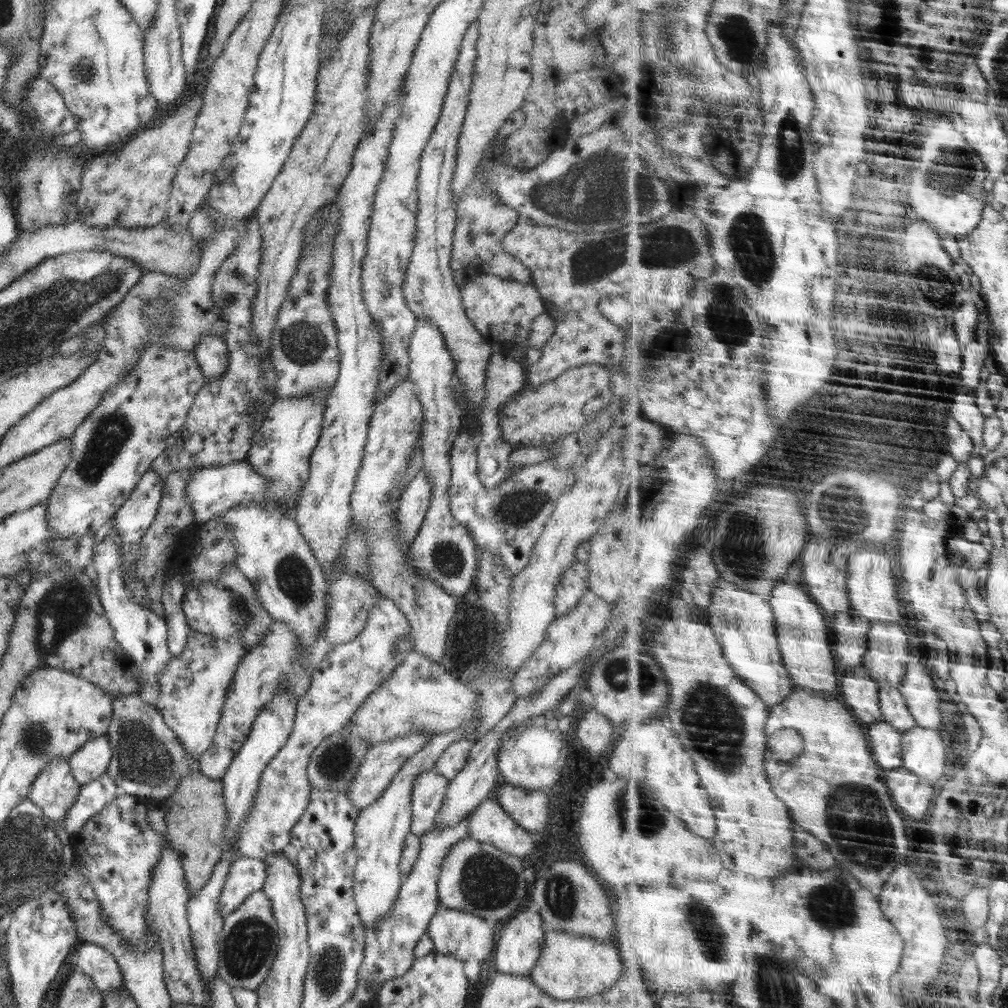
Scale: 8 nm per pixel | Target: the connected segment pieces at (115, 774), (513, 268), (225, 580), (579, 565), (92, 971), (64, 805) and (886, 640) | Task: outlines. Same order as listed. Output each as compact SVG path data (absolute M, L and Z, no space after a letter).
M138 694L133 695L113 695L112 720L106 732L113 752L106 774L112 778L115 785L123 794L129 794L134 800L155 799L163 801L167 799L179 785L179 782L194 771L198 771L199 757L189 756L177 739L171 728L165 725L164 719L158 714L154 707L148 706L140 700Z
M478 170L456 205L456 229L450 261L453 279L460 290L467 282L481 274L493 274L512 281L531 283L530 270L499 246L501 239L518 224L520 215L513 208L506 206L495 192L491 192L485 180L477 176L477 172Z
M224 563L224 570L218 580L206 586L192 586L186 589L182 609L191 631L198 631L216 639L228 640L238 637L248 651L258 647L260 639L266 637L273 620L264 610L256 594L256 588L232 563Z
M576 560L570 567L564 570L558 586L556 586L556 617L562 617L574 610L584 596L586 589L589 589L588 567L580 560Z
M81 941L72 950L72 962L77 970L86 973L102 993L126 991L123 974L116 959L101 946Z
M54 759L34 779L28 799L39 806L46 817L60 823L76 802L80 787L71 773L69 761Z
M874 621L873 629L869 635L869 650L865 654L864 666L870 670L882 687L900 688L909 673L908 664L910 664L910 638L908 638L908 632L900 626L900 622Z

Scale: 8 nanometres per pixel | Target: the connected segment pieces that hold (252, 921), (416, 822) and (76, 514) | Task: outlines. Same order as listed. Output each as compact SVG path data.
M263 889L251 892L244 902L234 912L223 918L223 931L218 939L219 965L217 974L227 982L231 988L244 988L255 991L266 980L271 964L277 957L279 947L279 936L277 933L277 922L273 915L270 899L264 894Z
M435 767L415 776L411 792L411 832L423 835L431 830L436 815L442 808L449 780Z
M146 344L137 361L132 372L103 394L101 401L72 433L71 459L46 500L47 528L51 534L63 538L79 538L100 532L129 499L142 475L150 471L152 461L161 459L171 442L178 438L198 391L207 382L196 364L195 356L186 351L162 345L148 347Z

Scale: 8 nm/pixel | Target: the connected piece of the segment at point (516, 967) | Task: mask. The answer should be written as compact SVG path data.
M524 908L505 924L496 940L494 964L504 974L531 976L544 938L538 909Z

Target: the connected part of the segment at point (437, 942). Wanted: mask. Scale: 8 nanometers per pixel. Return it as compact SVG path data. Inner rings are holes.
M440 907L430 919L427 926L427 935L434 943L434 950L440 954L452 955L461 961L479 960L484 962L492 956L494 950L493 925L478 915Z

